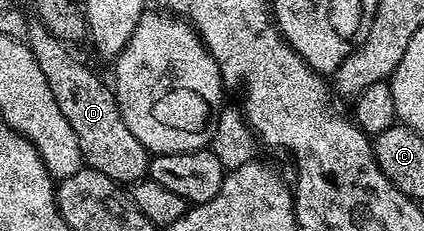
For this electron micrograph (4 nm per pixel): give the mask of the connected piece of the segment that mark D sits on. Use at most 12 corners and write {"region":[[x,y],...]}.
{"region":[[41,22],[25,43],[80,142],[85,167],[119,186],[151,157],[111,85]]}

